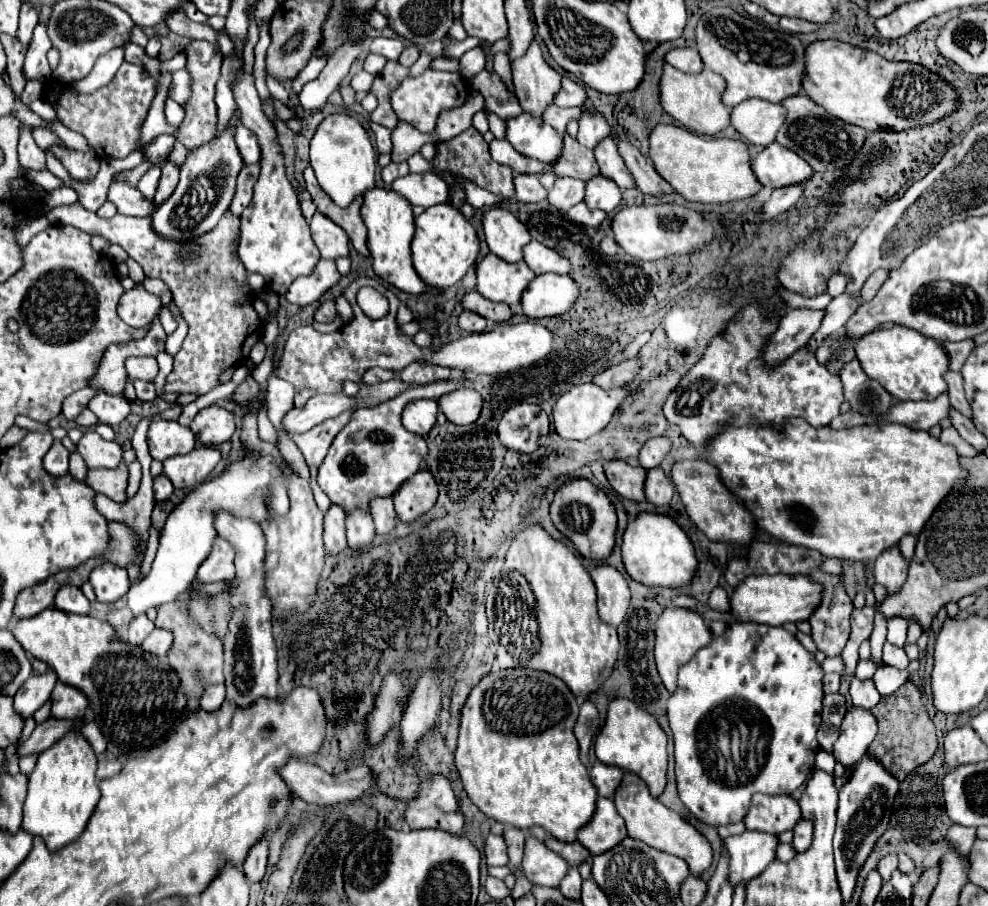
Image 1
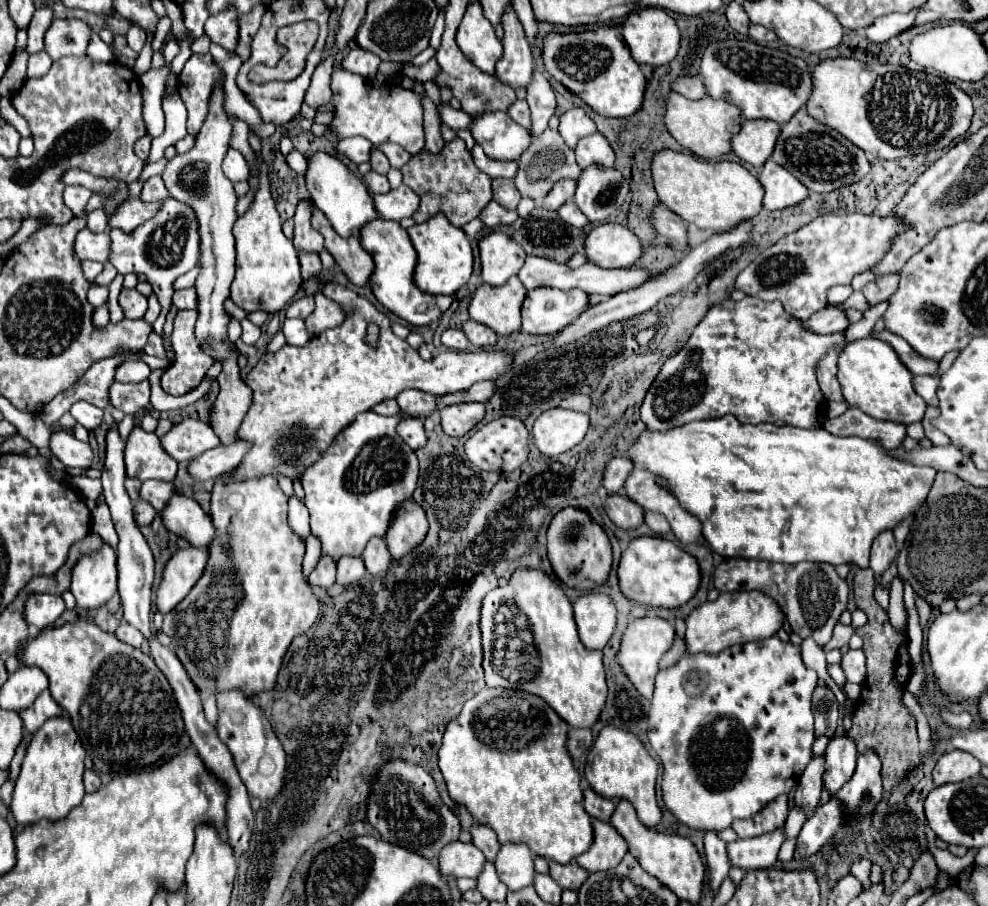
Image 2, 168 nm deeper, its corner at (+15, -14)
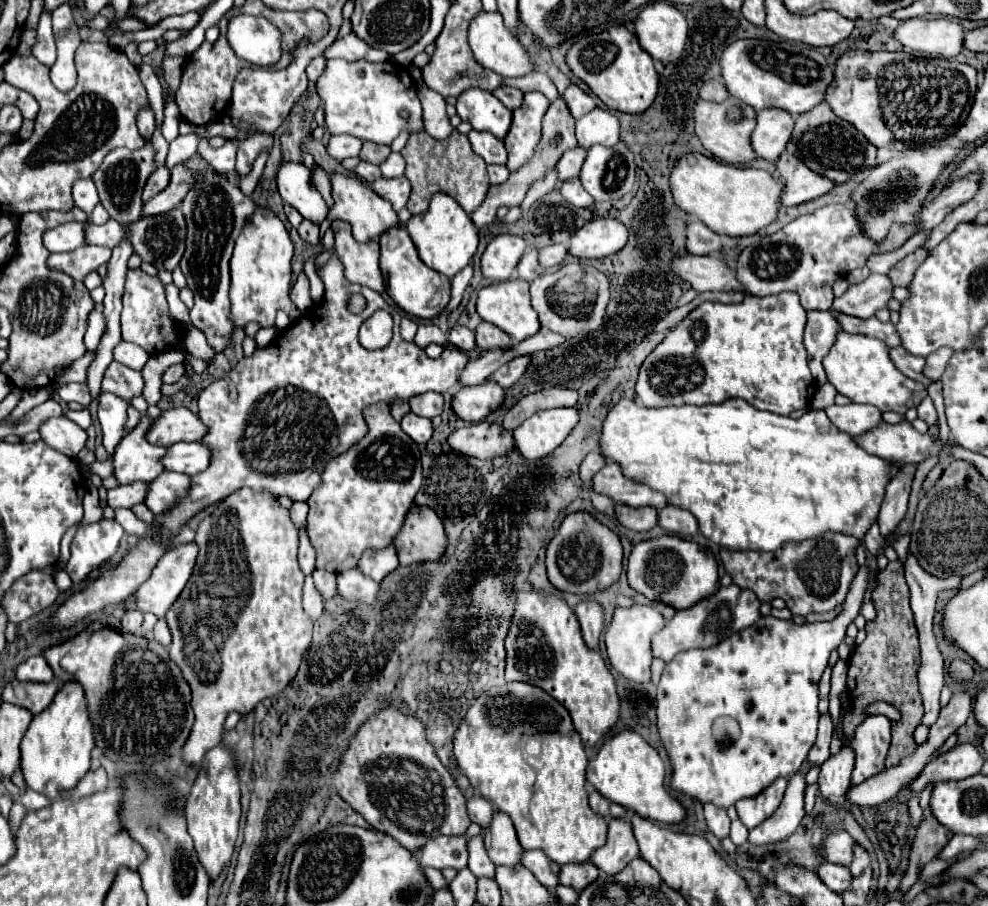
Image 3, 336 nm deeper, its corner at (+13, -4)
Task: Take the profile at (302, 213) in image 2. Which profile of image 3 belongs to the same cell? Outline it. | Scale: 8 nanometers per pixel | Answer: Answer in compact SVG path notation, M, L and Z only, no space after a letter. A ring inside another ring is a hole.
M282 162L276 172L276 184L284 202L292 204L304 218L314 222L326 218L326 202L312 184L310 170L302 162Z

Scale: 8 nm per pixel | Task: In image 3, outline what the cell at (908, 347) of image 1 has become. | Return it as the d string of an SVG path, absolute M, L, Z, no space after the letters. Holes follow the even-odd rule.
M838 332L834 346L824 356L824 370L826 370L828 382L840 394L848 396L856 404L876 406L882 412L906 414L908 408L918 406L928 396L928 390L922 382L910 380L892 364L888 356L888 346L882 344L882 340L874 340L870 336Z

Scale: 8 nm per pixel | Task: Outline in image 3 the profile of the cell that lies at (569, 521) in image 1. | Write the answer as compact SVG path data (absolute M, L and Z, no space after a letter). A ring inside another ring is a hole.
M574 512L564 518L558 534L546 546L548 580L560 592L594 594L618 582L622 574L622 544L620 538L586 512Z

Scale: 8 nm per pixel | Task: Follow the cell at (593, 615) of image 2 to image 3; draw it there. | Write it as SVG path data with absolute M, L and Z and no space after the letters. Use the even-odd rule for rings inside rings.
M586 600L580 602L574 608L574 614L580 622L580 630L582 630L582 638L586 642L588 648L598 648L598 640L600 640L600 632L604 626L604 610L600 604Z

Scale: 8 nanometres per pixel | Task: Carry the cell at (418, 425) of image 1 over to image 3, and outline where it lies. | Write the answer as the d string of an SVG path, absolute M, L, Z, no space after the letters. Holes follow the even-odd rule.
M406 414L400 422L402 430L416 442L416 444L426 444L432 436L432 422L426 418L420 418L416 414Z

